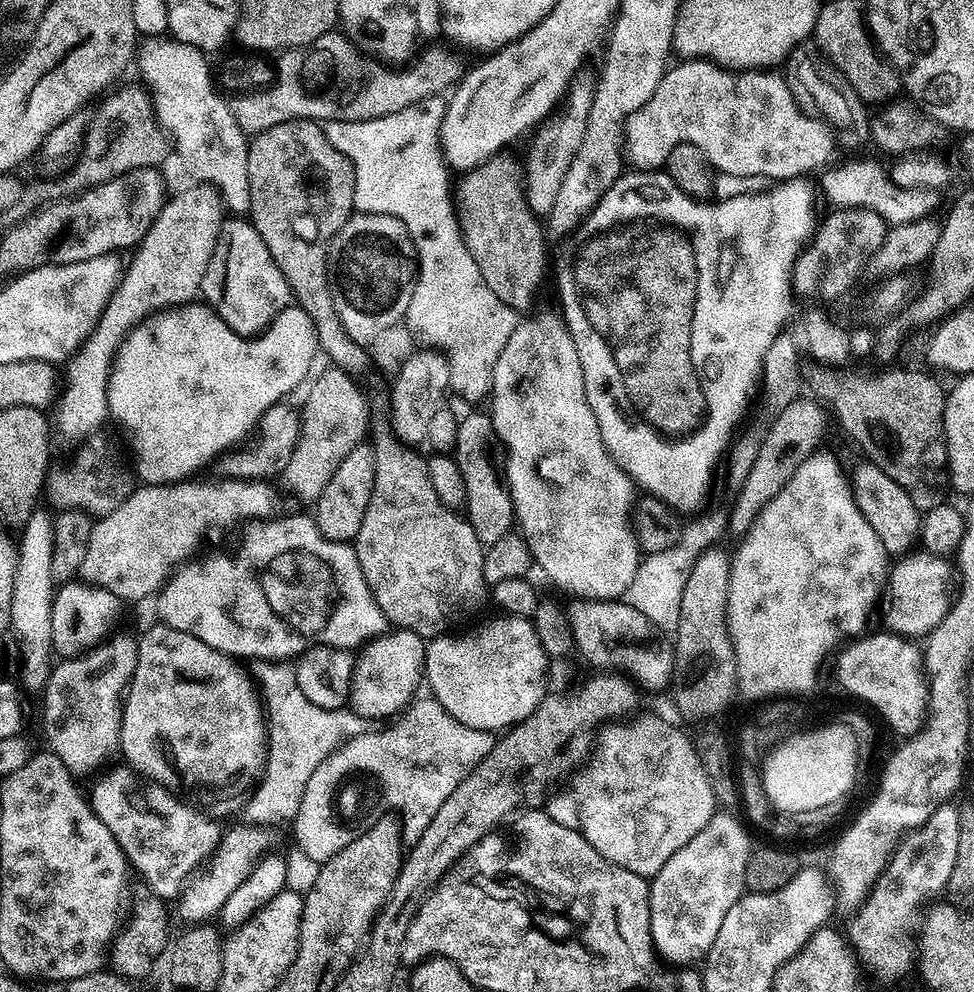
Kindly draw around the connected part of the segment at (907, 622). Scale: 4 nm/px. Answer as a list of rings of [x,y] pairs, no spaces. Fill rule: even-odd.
[[[923,550],[899,557],[891,565],[888,583],[882,593],[882,609],[884,608],[883,627],[889,632],[904,638],[927,637],[946,618],[948,609],[954,599],[954,568],[942,556],[931,556]]]

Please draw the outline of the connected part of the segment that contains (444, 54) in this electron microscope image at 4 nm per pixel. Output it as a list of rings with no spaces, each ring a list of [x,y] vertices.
[[[343,31],[322,34],[304,45],[310,54],[306,60],[302,54],[298,70],[302,108],[306,108],[304,120],[366,122],[370,118],[398,114],[398,110],[406,110],[406,106],[414,106],[414,102],[447,93],[462,75],[457,53],[448,48],[428,48],[425,52],[423,49],[407,66],[396,67],[365,56]]]

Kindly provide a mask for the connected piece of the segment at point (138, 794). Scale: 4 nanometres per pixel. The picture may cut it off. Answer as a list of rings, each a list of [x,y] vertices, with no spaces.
[[[127,766],[111,768],[99,777],[101,780],[90,791],[92,809],[102,818],[106,830],[114,834],[129,865],[140,870],[157,897],[180,896],[193,873],[216,851],[222,828],[213,817],[147,776]]]

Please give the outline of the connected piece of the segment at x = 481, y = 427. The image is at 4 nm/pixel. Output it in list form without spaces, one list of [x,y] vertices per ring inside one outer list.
[[[487,411],[472,412],[461,419],[457,426],[454,459],[458,462],[458,470],[462,470],[462,479],[466,481],[466,502],[463,511],[466,513],[468,525],[478,534],[478,542],[482,545],[498,542],[511,531],[514,526],[514,509],[512,495],[503,483],[496,481],[498,468],[492,465],[492,417]]]

